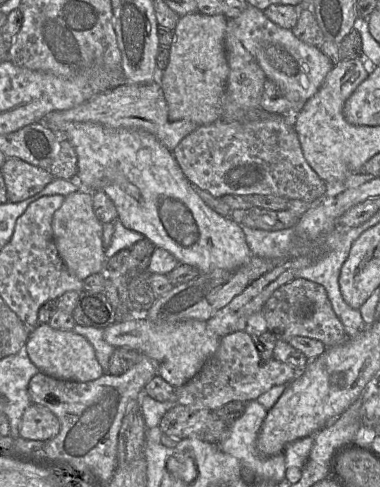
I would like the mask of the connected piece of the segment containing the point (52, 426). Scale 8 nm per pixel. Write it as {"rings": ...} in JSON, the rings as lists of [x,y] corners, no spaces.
{"rings":[[[32,403],[22,415],[19,434],[27,440],[48,441],[57,436],[60,428],[60,421],[52,411]]]}

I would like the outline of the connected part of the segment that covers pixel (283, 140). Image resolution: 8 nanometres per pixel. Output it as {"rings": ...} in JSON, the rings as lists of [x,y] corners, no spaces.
{"rings":[[[271,115],[266,119],[250,122],[216,120],[199,126],[185,136],[173,150],[173,155],[187,179],[212,196],[226,194],[275,195],[312,203],[325,192],[325,183],[306,161],[293,127],[292,116]]]}

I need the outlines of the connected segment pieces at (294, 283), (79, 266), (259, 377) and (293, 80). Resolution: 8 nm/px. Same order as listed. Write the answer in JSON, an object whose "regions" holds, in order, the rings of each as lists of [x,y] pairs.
{"regions":[[[[294,278],[277,288],[261,311],[267,331],[274,334],[277,340],[287,341],[291,337],[301,336],[319,340],[326,348],[331,348],[348,339],[342,323],[332,309],[324,287],[304,278]]],[[[80,189],[67,195],[53,216],[52,230],[58,253],[72,274],[83,281],[92,274],[103,272],[107,261],[103,223],[93,209],[93,192]]],[[[237,331],[221,338],[217,351],[202,369],[186,384],[176,388],[176,403],[190,408],[215,411],[230,402],[248,403],[273,386],[287,385],[297,373],[297,369],[275,360],[264,360],[260,356],[250,334]]],[[[249,5],[234,20],[242,45],[256,59],[267,79],[274,82],[291,103],[291,115],[297,114],[319,90],[334,64],[316,46],[302,42],[291,29],[276,25],[254,6]]]]}

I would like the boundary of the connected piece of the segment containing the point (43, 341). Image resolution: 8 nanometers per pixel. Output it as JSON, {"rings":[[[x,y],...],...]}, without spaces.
{"rings":[[[39,323],[32,329],[26,349],[30,360],[39,371],[58,380],[88,382],[105,374],[91,343],[72,330],[57,330],[48,323]]]}

